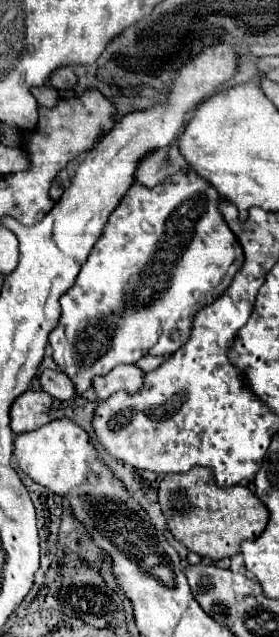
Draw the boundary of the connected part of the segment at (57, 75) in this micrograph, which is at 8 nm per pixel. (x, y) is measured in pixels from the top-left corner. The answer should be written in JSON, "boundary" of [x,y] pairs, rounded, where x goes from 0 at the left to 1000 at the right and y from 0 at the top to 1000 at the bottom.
{"boundary":[[[226,105],[226,108],[204,108],[190,118],[183,118],[183,133],[211,143],[254,143],[269,140],[276,133],[276,118],[262,115],[254,105]]]}

